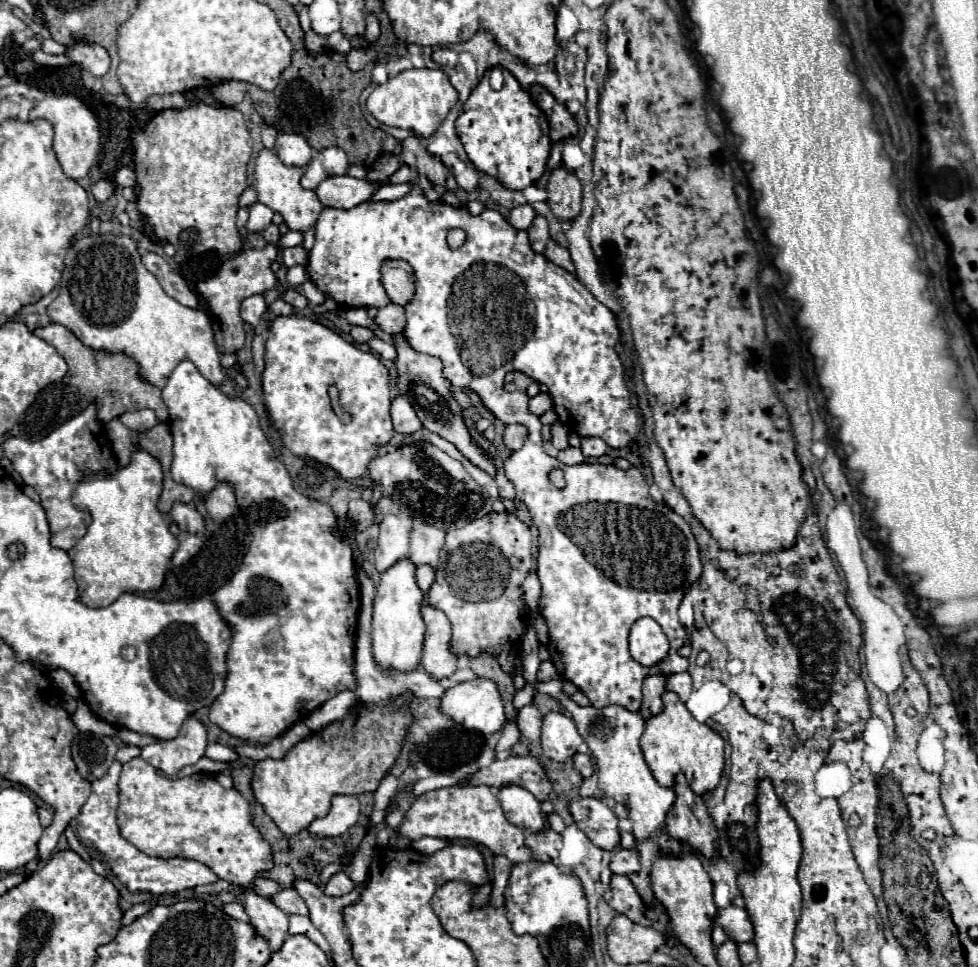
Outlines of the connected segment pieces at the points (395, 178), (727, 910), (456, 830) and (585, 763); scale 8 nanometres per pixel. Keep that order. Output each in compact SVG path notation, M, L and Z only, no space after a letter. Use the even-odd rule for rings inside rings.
M400 165L400 169L386 181L386 183L408 183L408 181L414 181L418 177L418 171L408 167L408 165Z
M728 905L724 909L718 909L718 913L714 917L714 923L718 927L722 927L726 931L726 935L732 941L736 941L736 943L752 941L752 937L754 937L752 923L750 923L750 917L748 917L748 913L746 913L744 907Z
M456 785L428 791L420 795L410 807L410 811L406 813L406 821L398 833L412 841L426 835L440 839L470 839L478 845L488 847L494 855L506 855L512 863L526 863L532 859L532 851L528 851L526 845L526 831L506 819L490 787Z
M576 753L574 755L574 767L582 773L582 777L590 777L594 773L594 767L592 767L592 761L588 755L582 755L582 753Z

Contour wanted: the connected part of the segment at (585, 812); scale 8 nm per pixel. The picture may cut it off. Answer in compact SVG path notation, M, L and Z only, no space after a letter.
M578 797L568 805L574 823L588 835L588 839L602 847L614 849L620 843L618 817L614 811L598 797Z

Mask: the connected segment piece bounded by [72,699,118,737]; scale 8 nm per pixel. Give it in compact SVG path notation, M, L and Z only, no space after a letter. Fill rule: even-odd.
M82 699L78 701L78 709L76 709L76 713L74 713L72 719L74 719L76 727L80 731L84 731L84 733L90 731L94 735L108 735L108 737L116 737L118 735L116 727L110 725L110 723L106 723L106 721L102 721L102 719L98 719Z

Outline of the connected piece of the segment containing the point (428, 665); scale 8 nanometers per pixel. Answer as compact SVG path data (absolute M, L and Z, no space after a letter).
M432 605L422 607L422 617L426 623L422 665L436 679L450 677L458 667L458 655L452 653L450 649L452 635L450 635L448 617Z

